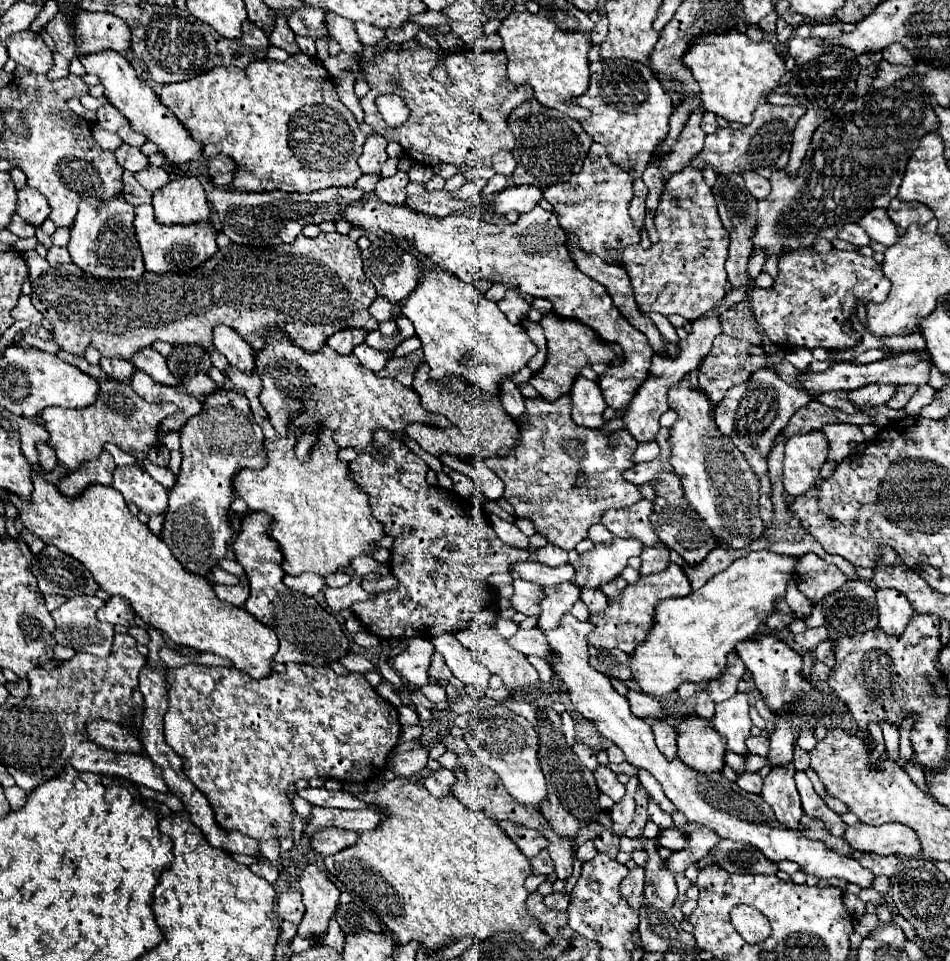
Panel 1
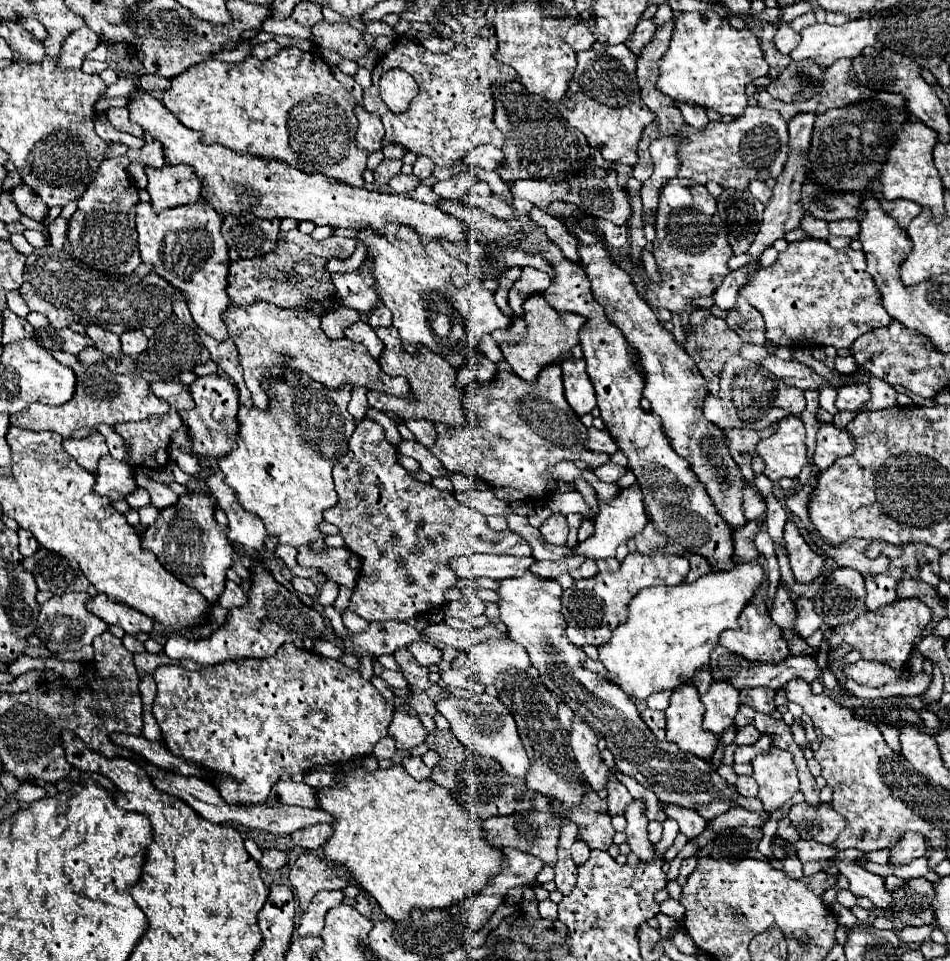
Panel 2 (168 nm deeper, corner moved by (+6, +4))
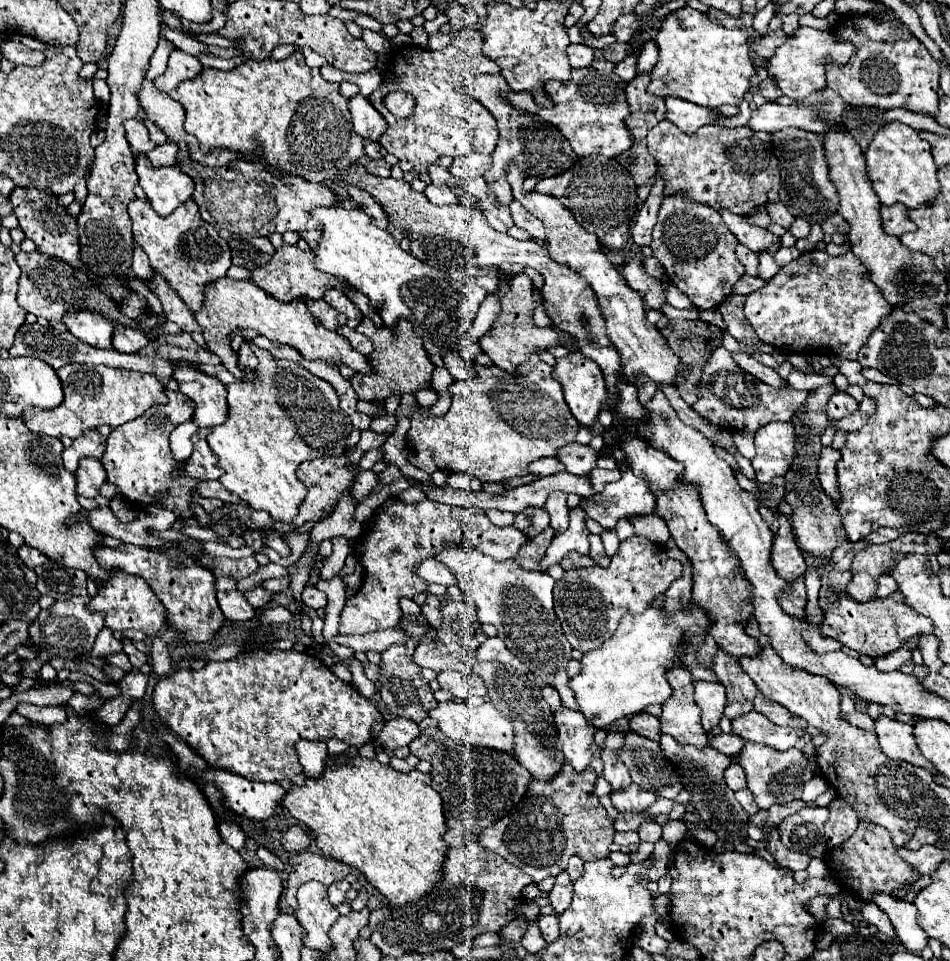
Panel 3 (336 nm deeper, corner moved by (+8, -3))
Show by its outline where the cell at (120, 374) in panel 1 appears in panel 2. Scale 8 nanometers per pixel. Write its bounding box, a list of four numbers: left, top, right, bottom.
[86,325,122,359]

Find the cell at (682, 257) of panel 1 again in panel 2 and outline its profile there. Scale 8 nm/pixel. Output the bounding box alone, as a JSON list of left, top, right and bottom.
[644,179,732,313]

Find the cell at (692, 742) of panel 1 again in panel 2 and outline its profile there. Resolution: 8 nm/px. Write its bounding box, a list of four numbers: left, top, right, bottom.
[666,683,718,761]

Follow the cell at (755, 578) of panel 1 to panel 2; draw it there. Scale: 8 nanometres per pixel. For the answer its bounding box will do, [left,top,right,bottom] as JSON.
[598,563,766,699]

